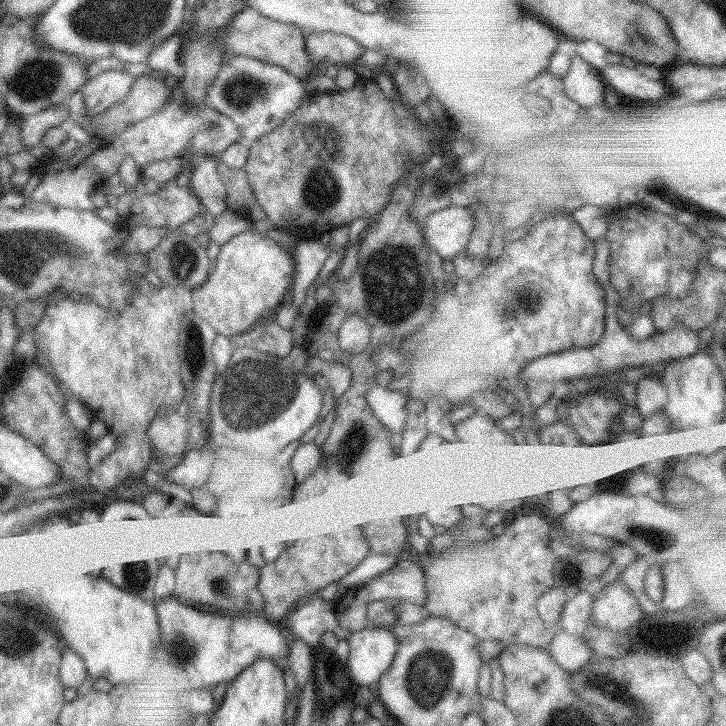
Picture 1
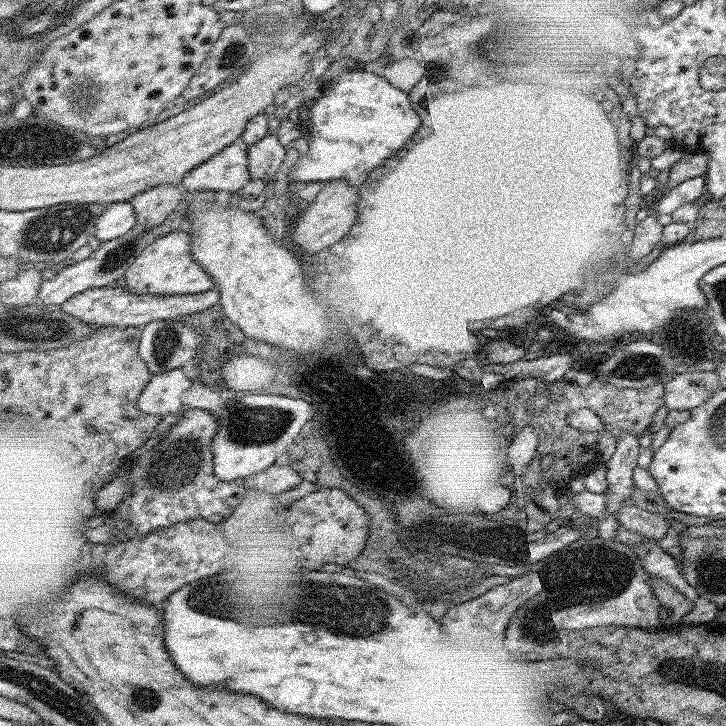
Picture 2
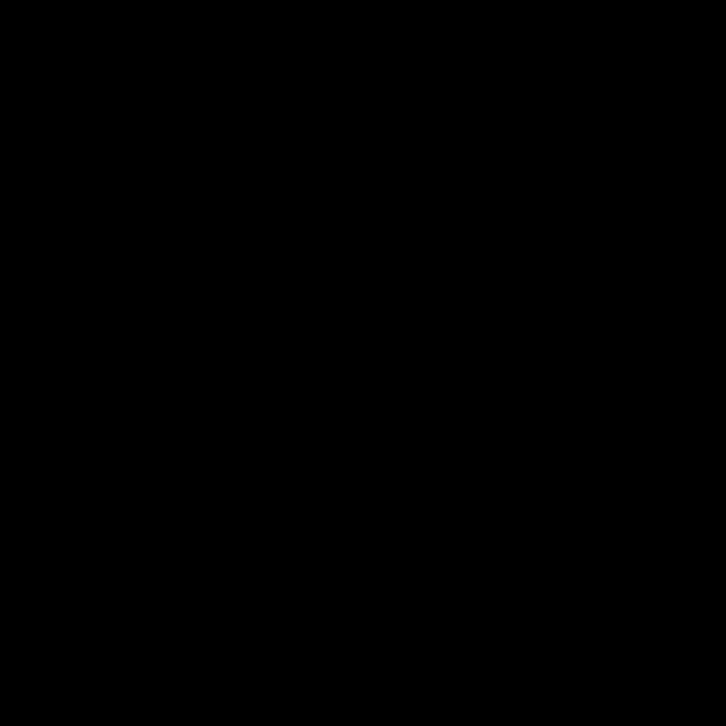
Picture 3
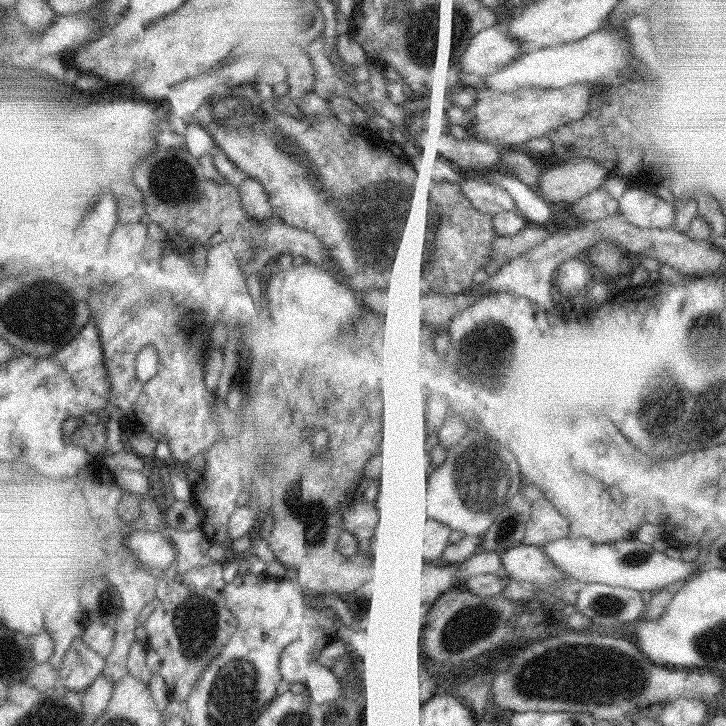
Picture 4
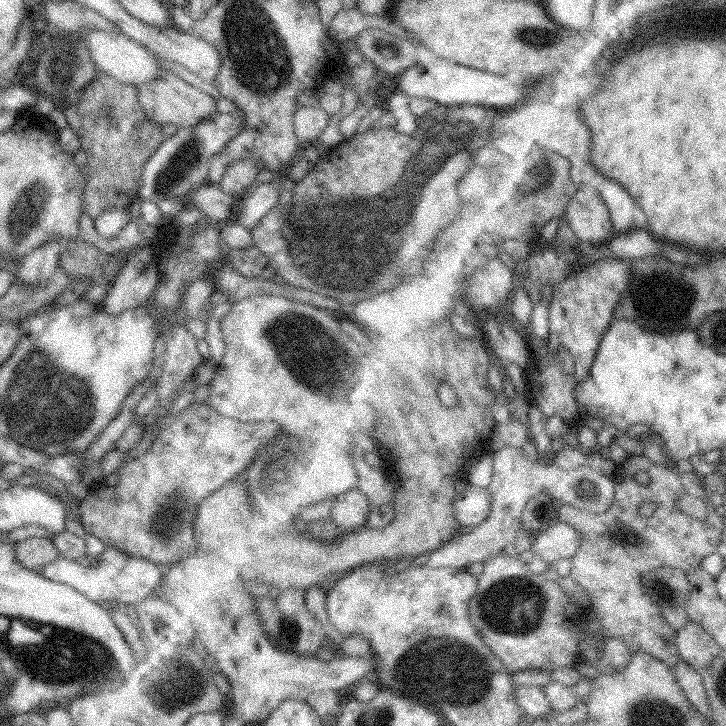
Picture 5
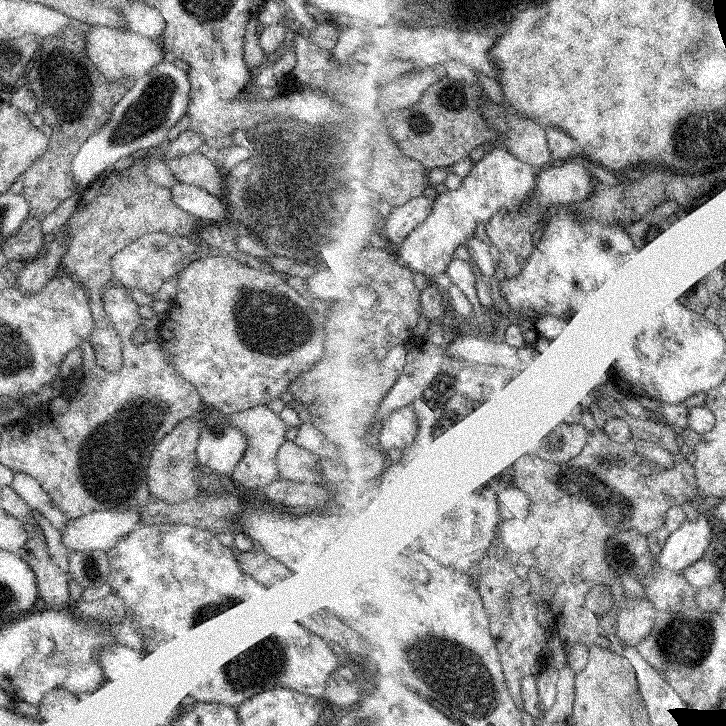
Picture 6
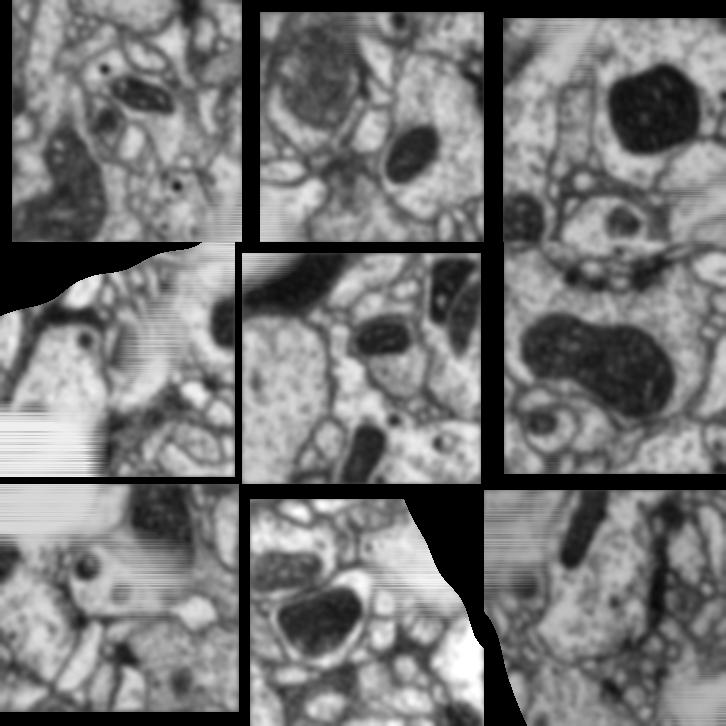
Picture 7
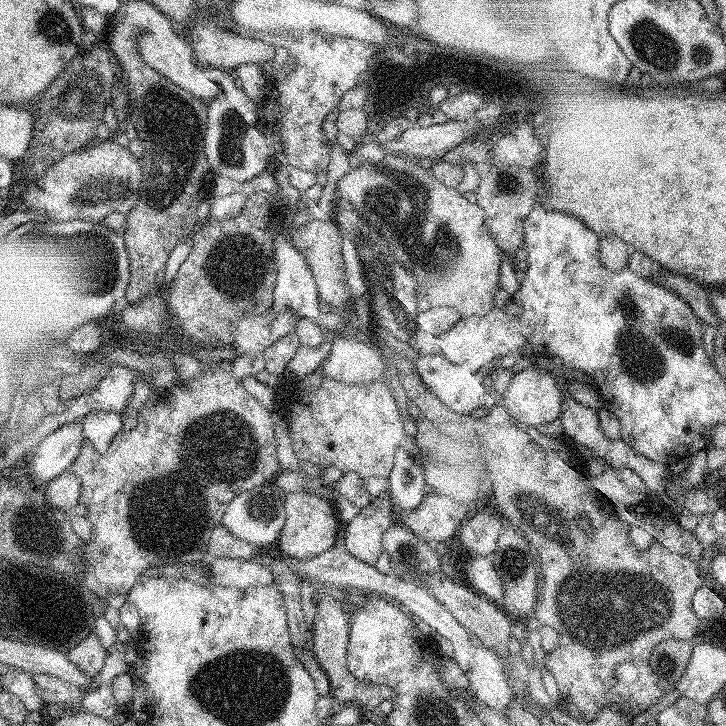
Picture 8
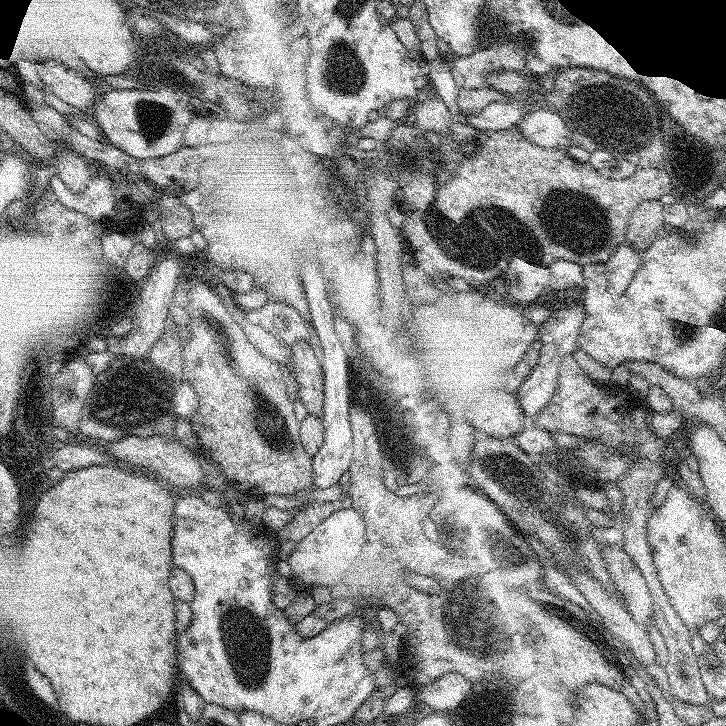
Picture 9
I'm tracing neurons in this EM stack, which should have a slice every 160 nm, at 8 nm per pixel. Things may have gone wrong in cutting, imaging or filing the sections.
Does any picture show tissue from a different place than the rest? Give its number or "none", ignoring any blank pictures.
2

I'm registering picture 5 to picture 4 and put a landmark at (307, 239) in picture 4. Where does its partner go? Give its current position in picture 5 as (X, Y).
(410, 245)

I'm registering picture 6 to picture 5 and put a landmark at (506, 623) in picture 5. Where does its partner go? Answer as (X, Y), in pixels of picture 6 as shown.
(504, 630)

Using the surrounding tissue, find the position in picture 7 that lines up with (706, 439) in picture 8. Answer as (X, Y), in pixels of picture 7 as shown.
(590, 653)

